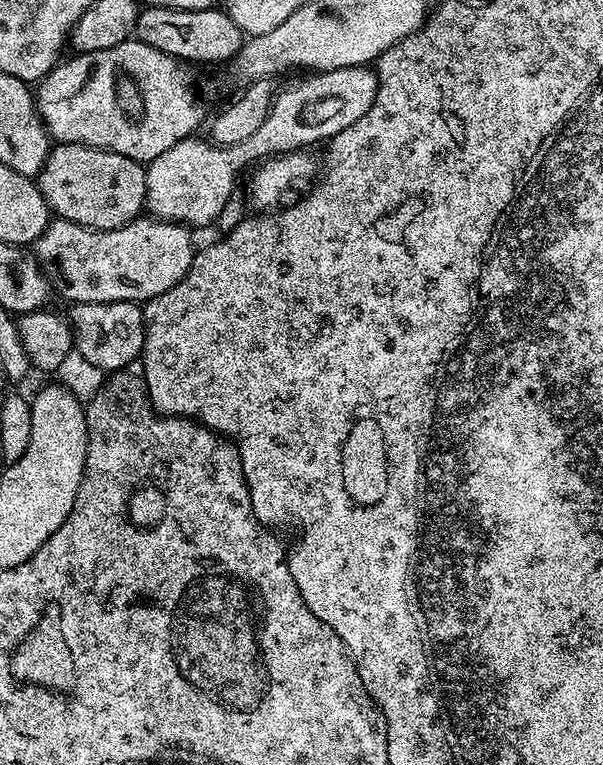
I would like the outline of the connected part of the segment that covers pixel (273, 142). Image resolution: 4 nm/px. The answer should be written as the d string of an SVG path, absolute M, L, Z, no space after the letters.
M368 66L340 67L338 70L305 76L308 77L277 91L262 126L258 126L258 131L246 138L246 142L219 145L207 139L189 138L170 146L166 154L158 154L158 158L147 161L144 169L144 207L147 215L185 226L215 225L222 206L226 205L226 200L236 188L236 172L269 154L308 150L313 147L311 144L323 145L346 130L346 126L354 126L354 122L370 110L376 97L376 73Z

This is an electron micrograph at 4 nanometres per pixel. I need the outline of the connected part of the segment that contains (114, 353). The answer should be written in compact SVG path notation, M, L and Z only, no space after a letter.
M123 300L109 304L72 304L70 323L74 348L106 374L127 369L141 359L144 351L144 309L139 303Z

